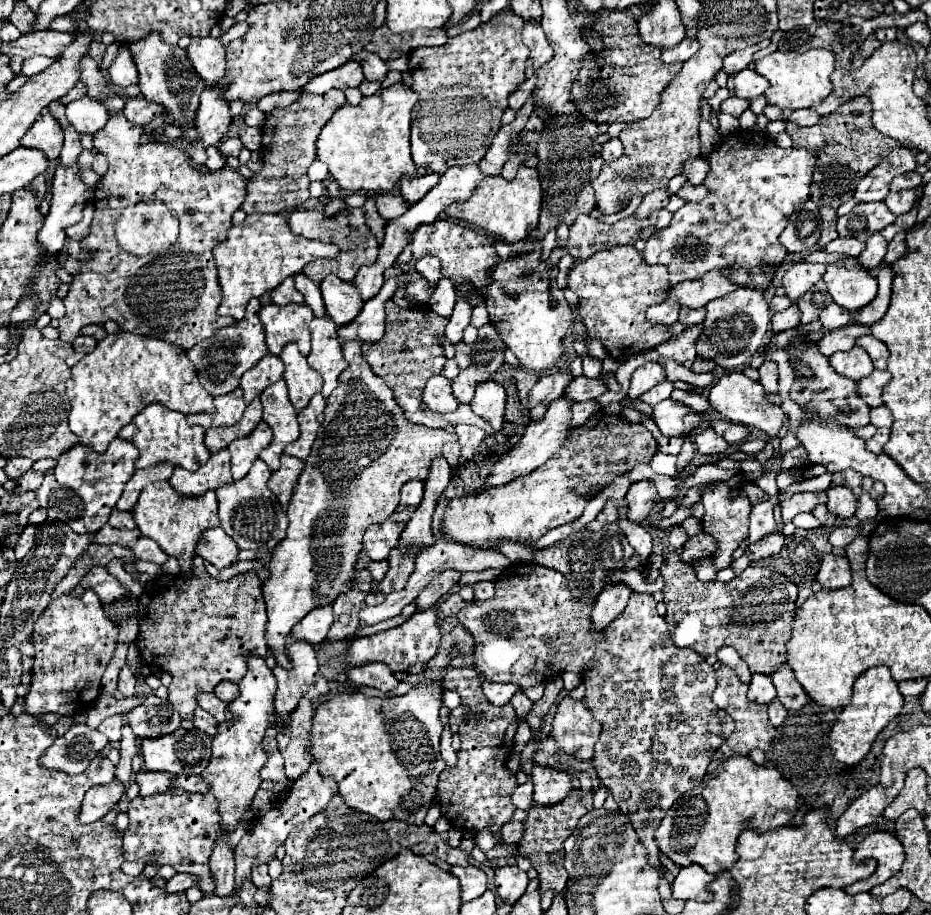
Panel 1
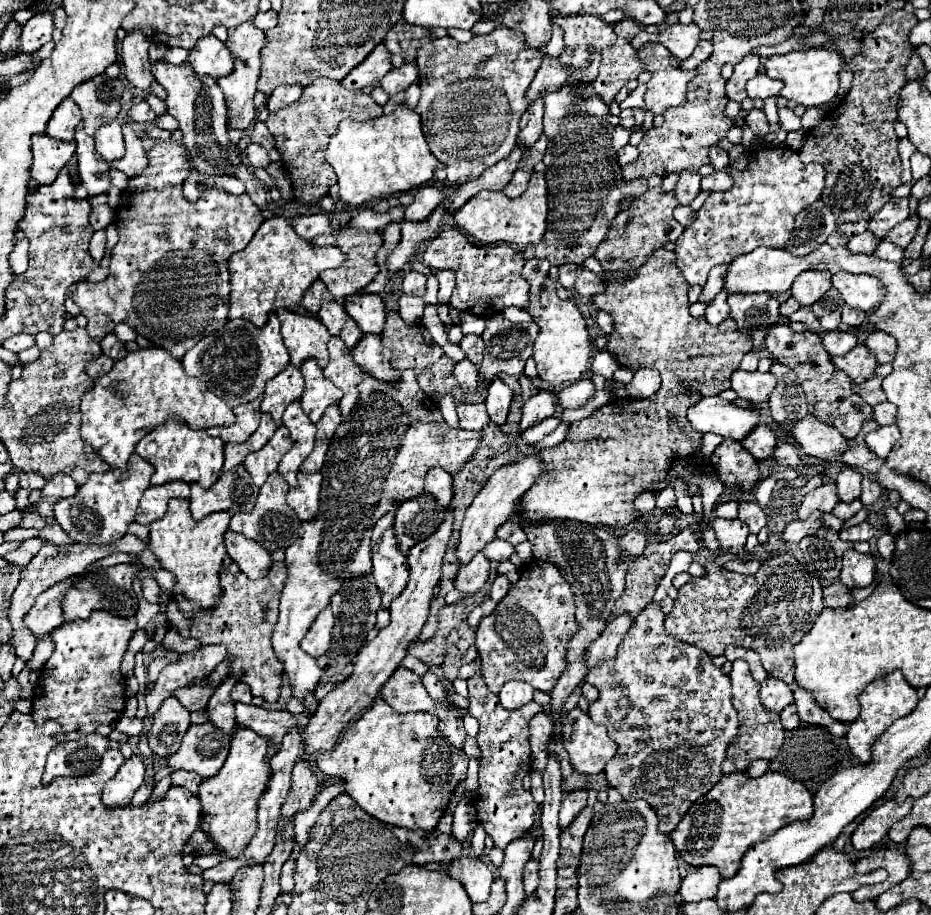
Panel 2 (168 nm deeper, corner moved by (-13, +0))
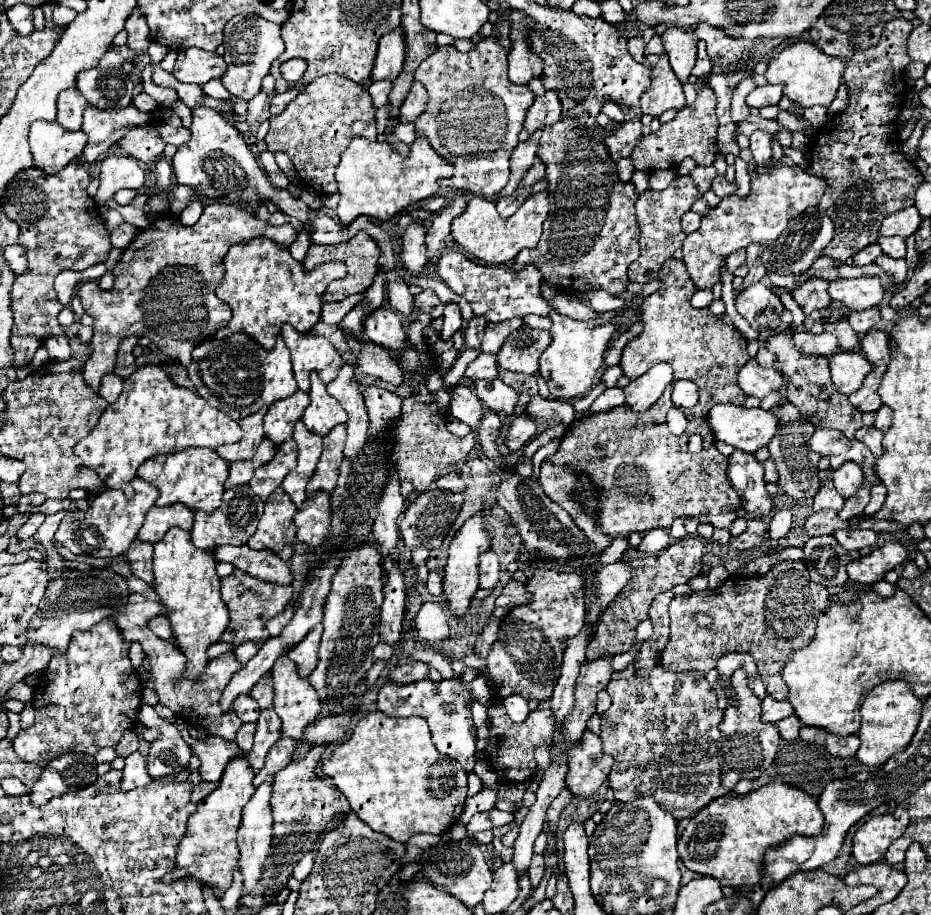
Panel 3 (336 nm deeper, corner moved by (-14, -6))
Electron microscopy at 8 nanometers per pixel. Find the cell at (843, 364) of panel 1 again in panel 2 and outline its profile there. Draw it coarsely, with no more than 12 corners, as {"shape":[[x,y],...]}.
{"shape":[[859,344],[833,364],[857,384],[875,376],[877,358]]}

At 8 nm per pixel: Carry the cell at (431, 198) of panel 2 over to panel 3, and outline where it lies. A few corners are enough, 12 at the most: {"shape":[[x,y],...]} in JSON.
{"shape":[[406,228],[402,262],[418,276],[426,266],[426,228]]}

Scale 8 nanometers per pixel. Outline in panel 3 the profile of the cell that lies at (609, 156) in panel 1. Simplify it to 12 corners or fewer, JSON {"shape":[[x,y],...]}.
{"shape":[[630,158],[618,160],[618,178],[630,182],[634,166]]}

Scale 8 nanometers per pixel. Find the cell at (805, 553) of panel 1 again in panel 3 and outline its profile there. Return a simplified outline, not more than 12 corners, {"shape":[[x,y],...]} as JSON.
{"shape":[[834,536],[810,538],[804,564],[828,588],[844,586],[854,560]]}

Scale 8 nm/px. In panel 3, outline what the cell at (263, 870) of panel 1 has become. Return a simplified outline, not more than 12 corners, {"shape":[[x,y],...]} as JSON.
{"shape":[[246,758],[188,818],[176,868],[226,892],[236,830],[256,790]]}

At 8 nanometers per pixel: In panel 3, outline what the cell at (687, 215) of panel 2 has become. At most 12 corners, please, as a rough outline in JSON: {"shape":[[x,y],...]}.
{"shape":[[696,212],[682,216],[682,228],[686,234],[694,232],[702,220]]}

